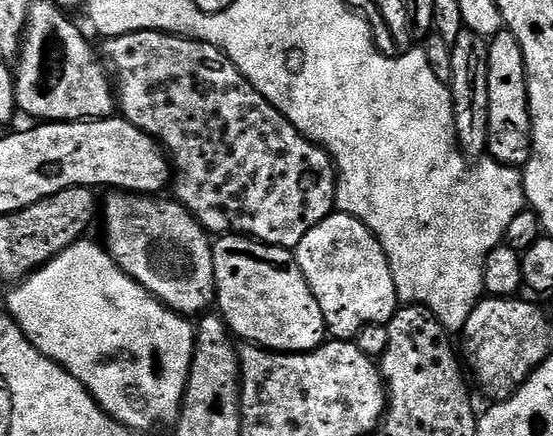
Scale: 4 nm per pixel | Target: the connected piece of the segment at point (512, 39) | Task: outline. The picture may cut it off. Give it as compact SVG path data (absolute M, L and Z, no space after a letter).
M501 30L489 40L487 48L487 80L489 81L489 141L487 155L506 167L524 168L531 156L531 110L527 92L525 57L517 37Z

